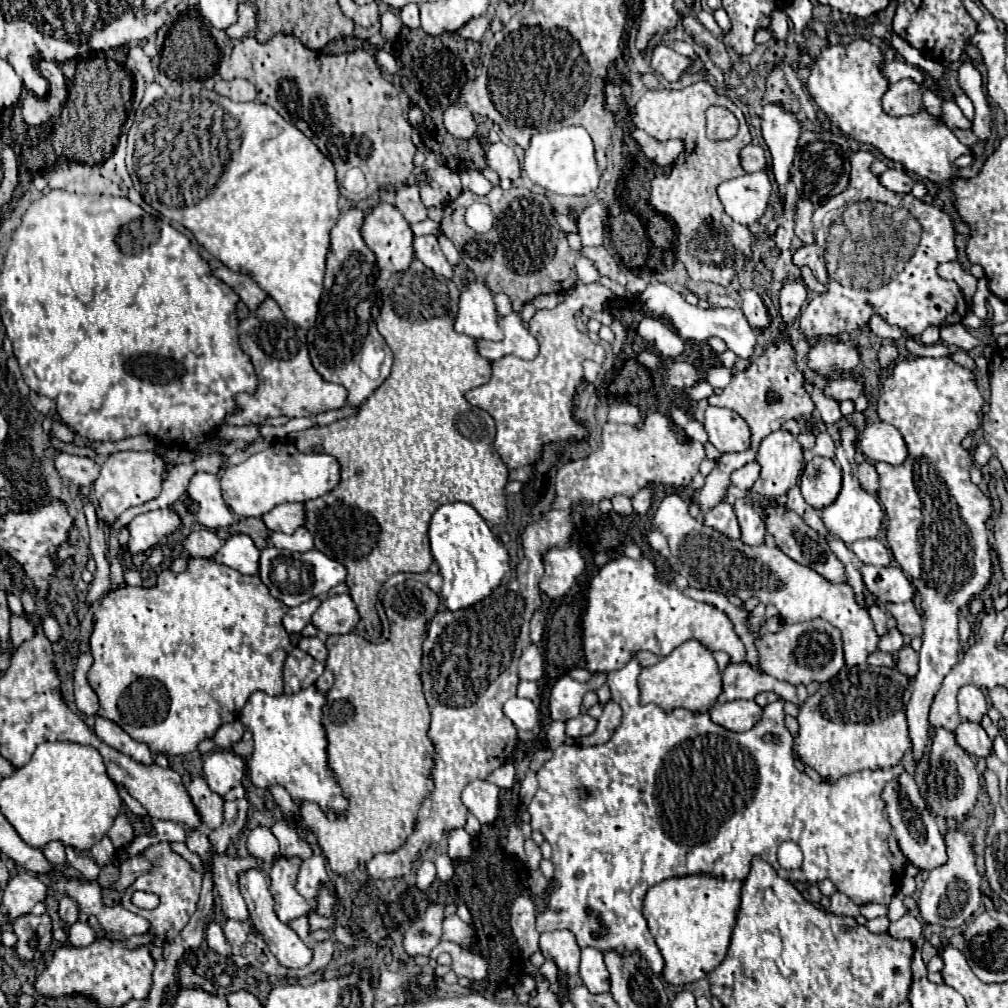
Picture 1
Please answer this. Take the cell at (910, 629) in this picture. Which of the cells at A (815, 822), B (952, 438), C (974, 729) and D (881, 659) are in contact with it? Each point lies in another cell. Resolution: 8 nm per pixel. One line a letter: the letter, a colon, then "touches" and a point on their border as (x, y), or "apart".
A: apart
B: touches (921, 623)
C: apart
D: apart

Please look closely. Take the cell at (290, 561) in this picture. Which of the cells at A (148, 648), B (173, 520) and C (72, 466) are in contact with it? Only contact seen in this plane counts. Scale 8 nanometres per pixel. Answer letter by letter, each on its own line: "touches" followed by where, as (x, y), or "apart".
A: touches (269, 592)
B: apart
C: apart

